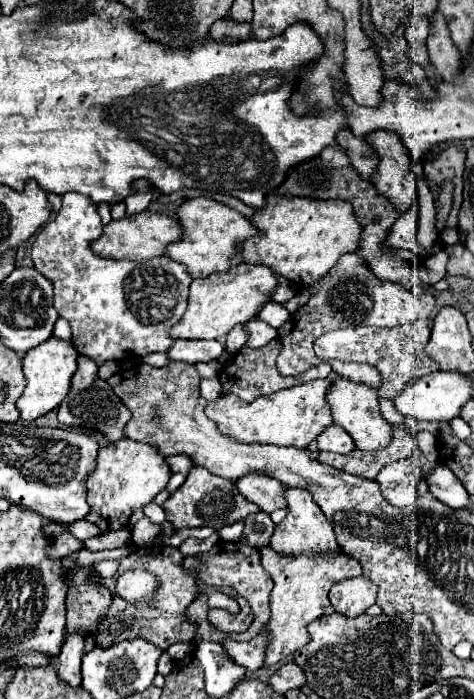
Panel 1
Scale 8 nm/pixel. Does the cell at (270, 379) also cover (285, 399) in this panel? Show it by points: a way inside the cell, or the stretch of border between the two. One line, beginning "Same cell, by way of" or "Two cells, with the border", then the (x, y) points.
Two cells, with the border (221, 395), (234, 395), (250, 403), (256, 398), (260, 398), (260, 396), (269, 396), (280, 390), (293, 388), (318, 378), (332, 378)

